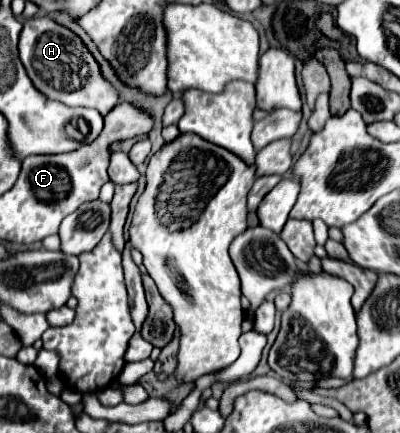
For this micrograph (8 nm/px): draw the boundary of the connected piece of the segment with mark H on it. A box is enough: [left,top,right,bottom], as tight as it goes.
[19,17,117,115]

